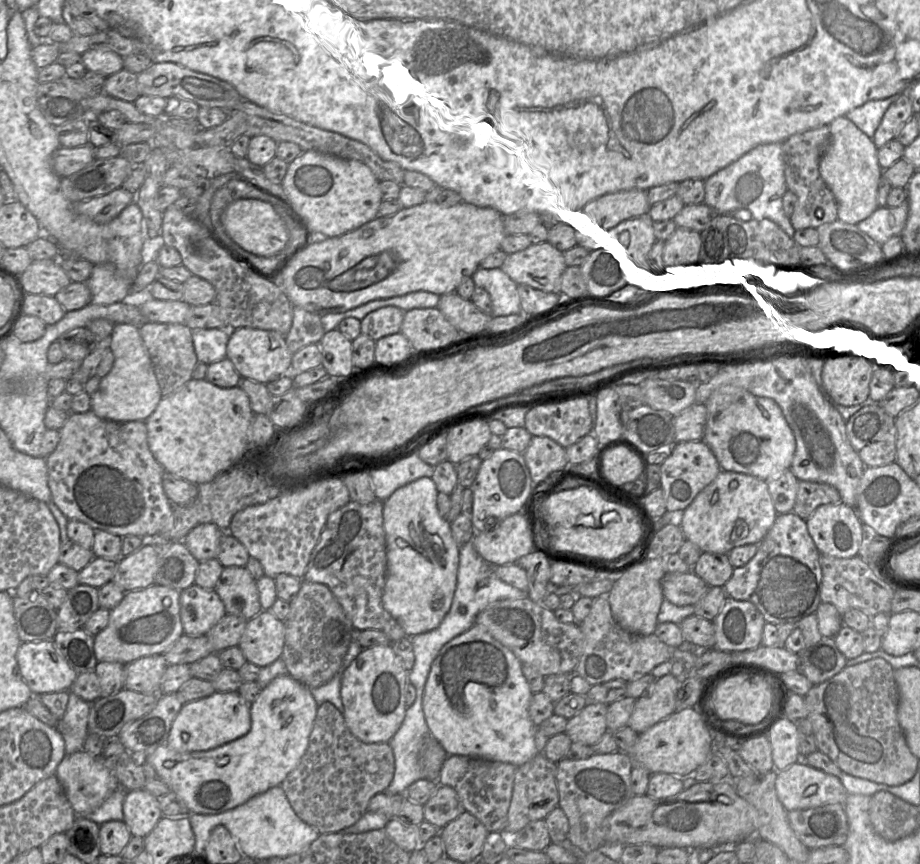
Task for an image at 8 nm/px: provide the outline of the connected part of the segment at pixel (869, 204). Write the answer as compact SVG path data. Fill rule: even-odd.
M846 116L834 119L830 124L830 143L821 157L819 172L832 191L838 208L838 219L848 224L858 224L879 208L877 192L883 169L878 160L878 148Z

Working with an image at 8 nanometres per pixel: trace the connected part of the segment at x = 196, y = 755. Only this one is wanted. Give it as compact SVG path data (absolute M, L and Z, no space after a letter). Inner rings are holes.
M289 674L280 675L262 689L251 703L251 729L246 735L207 751L178 752L165 744L141 757L156 769L157 775L170 790L184 801L189 814L219 814L231 810L256 795L281 786L287 775L298 766L307 750L318 709L310 689Z

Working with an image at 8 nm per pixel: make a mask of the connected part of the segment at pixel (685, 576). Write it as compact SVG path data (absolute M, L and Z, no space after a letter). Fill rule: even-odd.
M693 570L686 573L666 573L661 580L663 596L676 606L695 605L709 586Z

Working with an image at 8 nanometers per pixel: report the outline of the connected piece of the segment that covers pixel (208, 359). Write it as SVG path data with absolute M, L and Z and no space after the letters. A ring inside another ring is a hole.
M191 329L194 351L198 362L211 364L227 358L229 329Z

